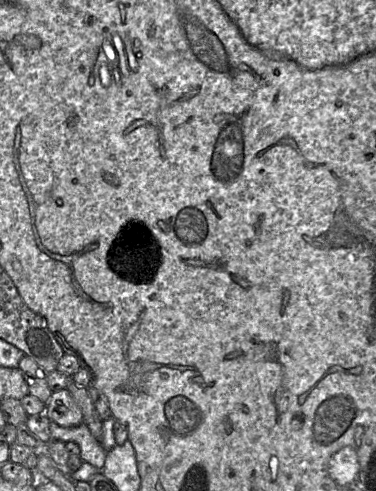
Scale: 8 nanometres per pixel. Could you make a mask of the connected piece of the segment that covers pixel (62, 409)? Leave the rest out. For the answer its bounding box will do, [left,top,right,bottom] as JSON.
[46,388,83,427]

